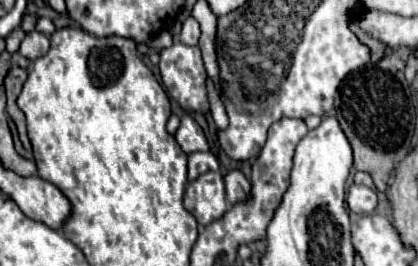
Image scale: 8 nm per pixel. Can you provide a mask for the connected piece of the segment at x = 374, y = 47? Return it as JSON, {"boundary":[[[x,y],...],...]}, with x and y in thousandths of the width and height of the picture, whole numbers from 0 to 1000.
{"boundary":[[[849,83],[837,86],[837,109],[864,158],[883,177],[888,237],[902,237],[902,229],[921,214],[921,169],[916,162],[892,139],[883,139]]]}

